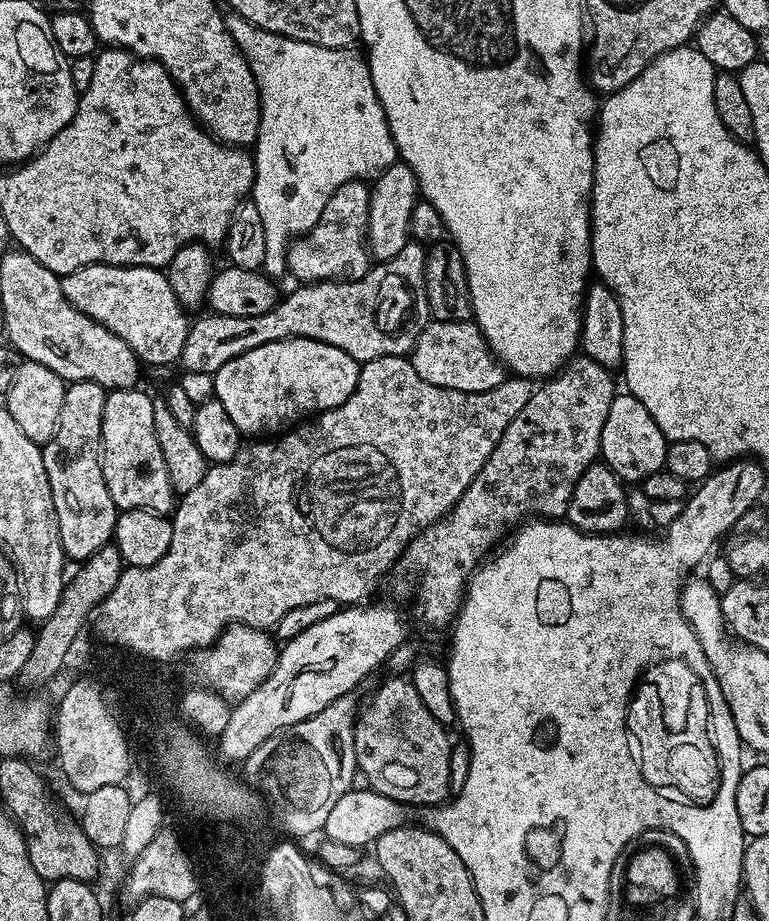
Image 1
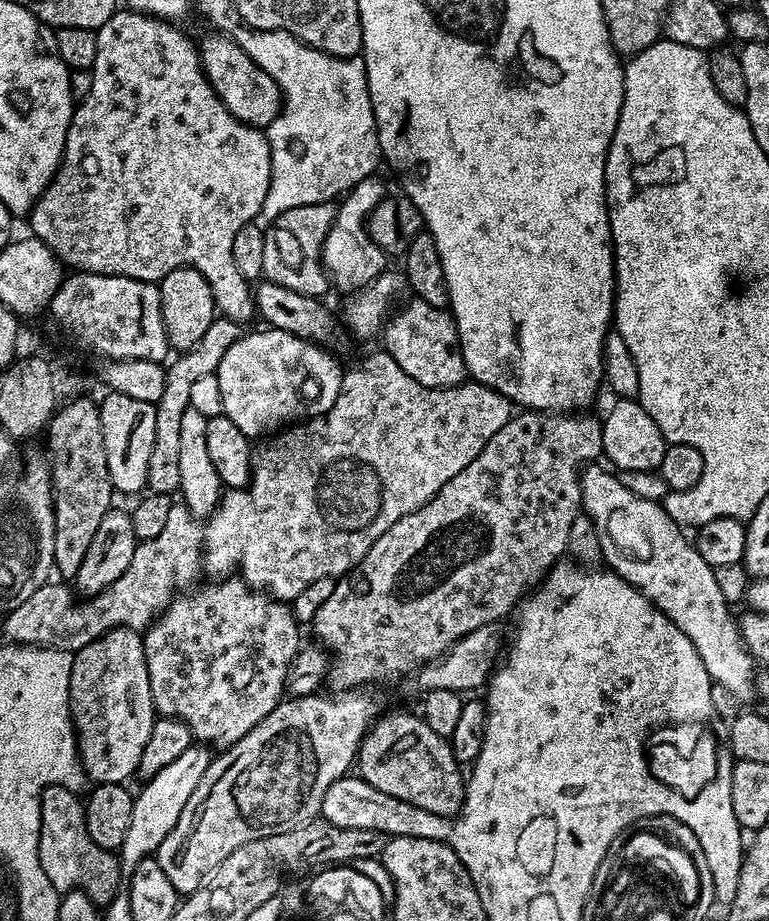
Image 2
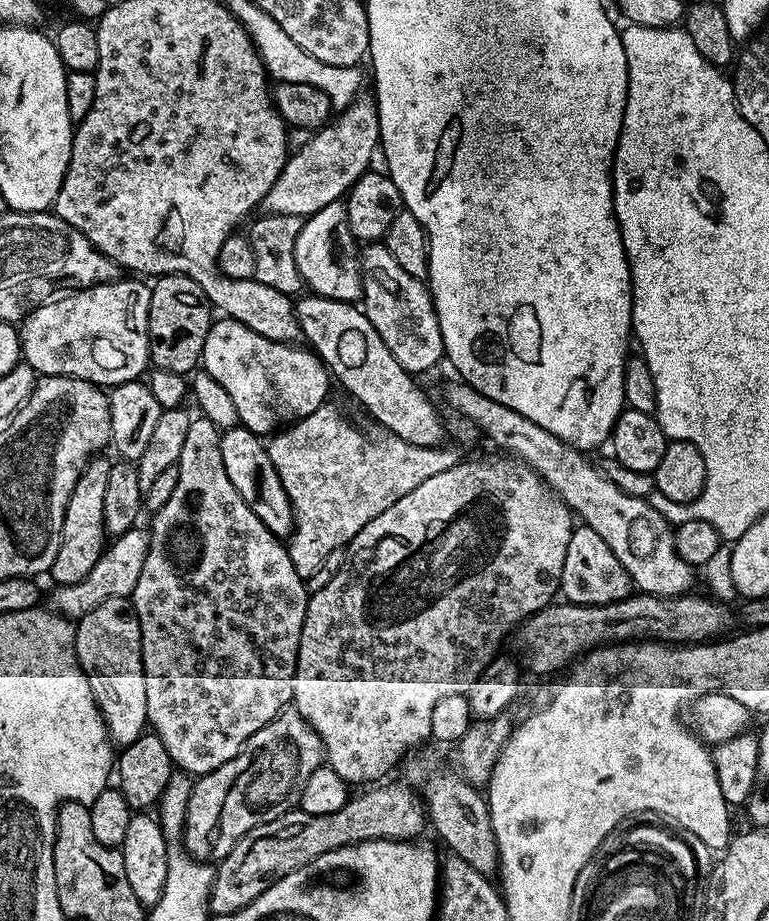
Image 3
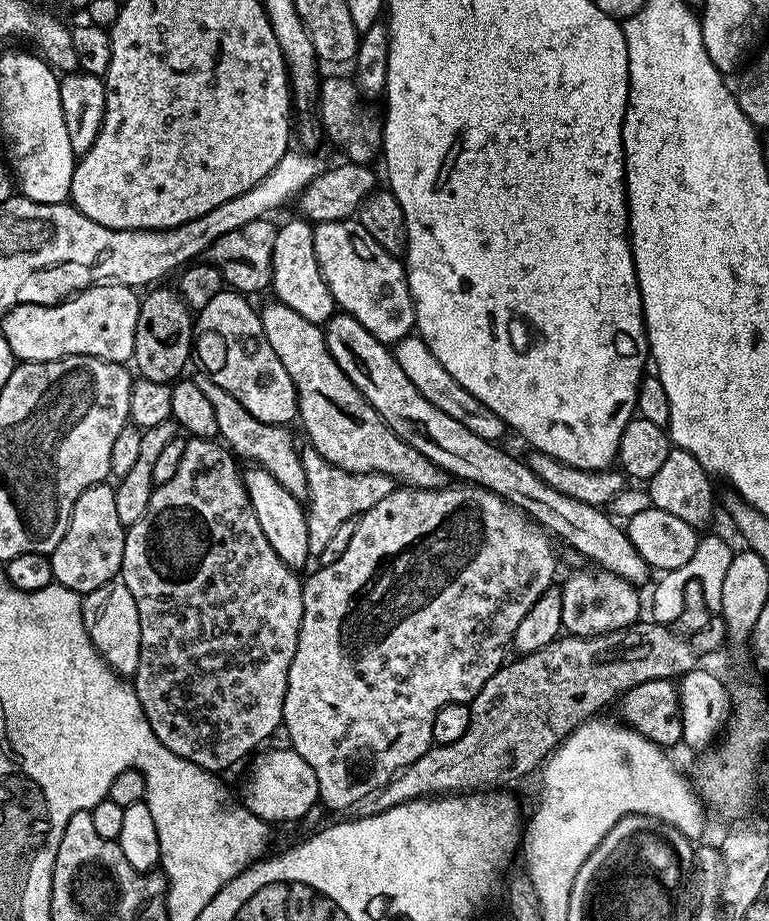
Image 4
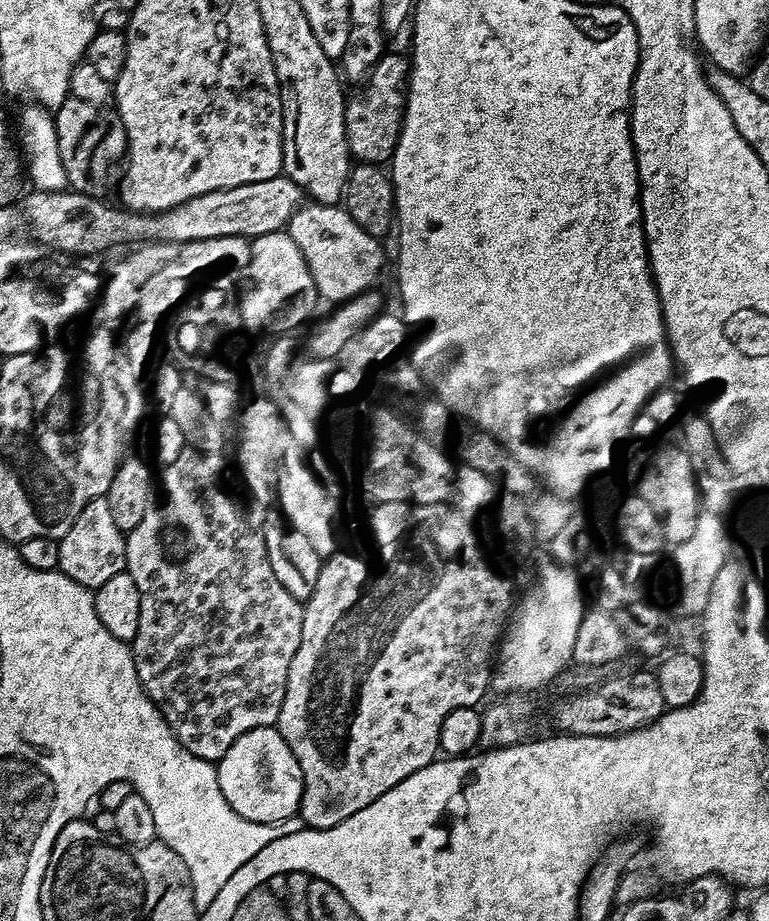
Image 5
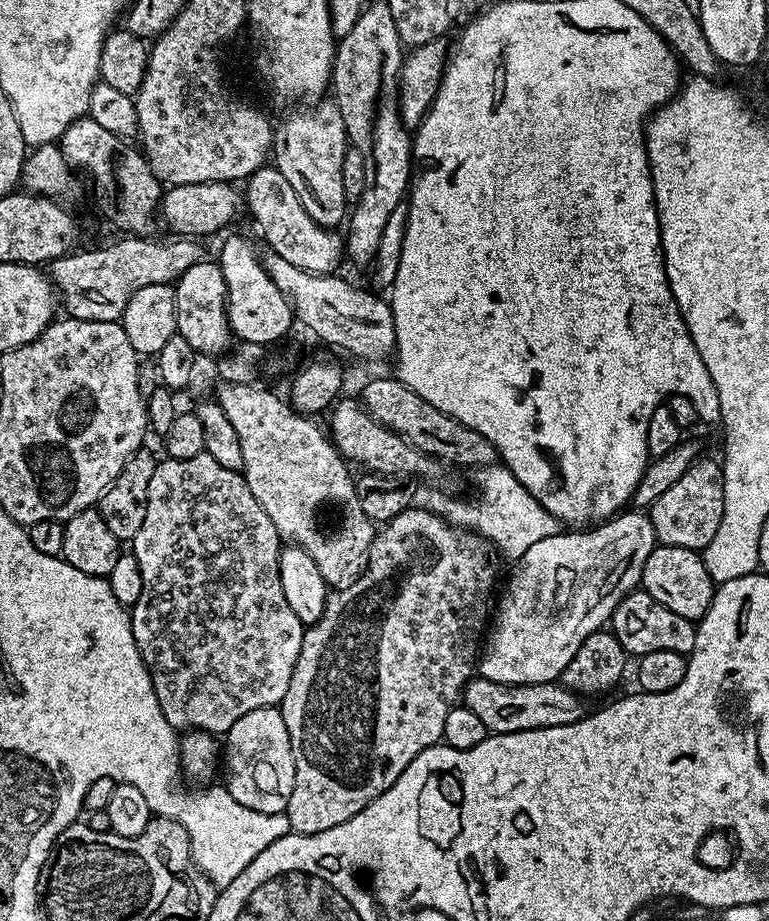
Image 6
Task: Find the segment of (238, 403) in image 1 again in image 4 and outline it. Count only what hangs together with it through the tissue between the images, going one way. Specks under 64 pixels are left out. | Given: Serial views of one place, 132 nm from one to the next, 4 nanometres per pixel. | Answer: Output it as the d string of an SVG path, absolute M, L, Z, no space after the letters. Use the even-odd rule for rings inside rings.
M225 290L214 294L214 298L210 298L210 302L206 302L206 306L199 309L194 320L194 356L196 360L200 359L199 367L202 371L215 384L222 386L222 390L226 390L226 394L234 394L234 398L238 398L238 402L242 402L245 410L254 414L254 418L258 418L258 422L288 426L291 425L291 420L295 421L298 416L296 387L294 382L290 382L290 374L286 374L286 366L282 366L282 362L278 362L278 354L274 354L270 342L266 342L260 313L255 307L252 309L252 304L248 300L251 299L247 295L235 290Z

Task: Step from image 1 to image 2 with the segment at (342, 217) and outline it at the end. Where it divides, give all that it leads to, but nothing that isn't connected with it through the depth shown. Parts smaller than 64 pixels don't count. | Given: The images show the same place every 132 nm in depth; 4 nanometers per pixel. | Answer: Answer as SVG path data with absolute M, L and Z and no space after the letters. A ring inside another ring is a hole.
M327 200L310 206L294 206L286 214L278 214L264 228L266 242L262 257L263 279L269 284L286 286L286 290L298 290L298 294L323 297L330 288L330 277L324 271L324 239L336 217L337 205Z

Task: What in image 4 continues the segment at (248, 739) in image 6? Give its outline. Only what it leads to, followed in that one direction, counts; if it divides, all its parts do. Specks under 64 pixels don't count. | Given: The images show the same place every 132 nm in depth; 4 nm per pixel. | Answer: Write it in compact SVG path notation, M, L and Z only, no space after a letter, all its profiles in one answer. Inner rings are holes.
M283 747L272 748L269 752L261 751L251 761L252 773L248 776L248 789L242 800L243 807L249 812L273 825L284 824L287 820L300 820L312 807L320 804L318 778L310 767L310 762L292 751L291 747Z

